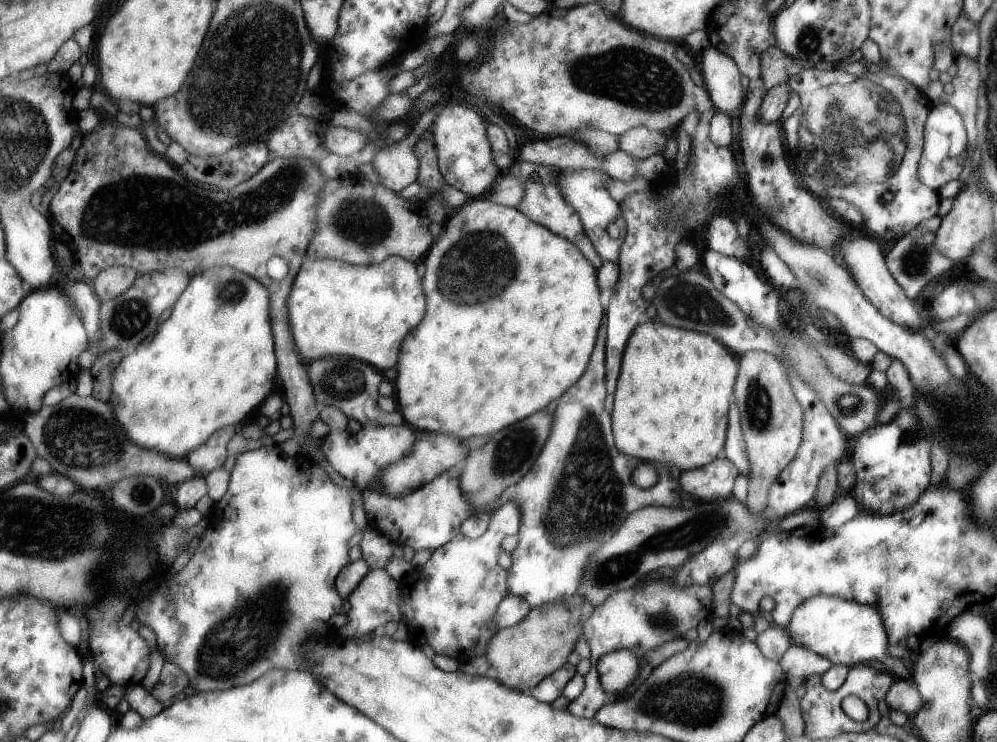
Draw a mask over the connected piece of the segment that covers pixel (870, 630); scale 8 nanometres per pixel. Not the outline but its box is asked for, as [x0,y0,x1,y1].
[787,595,908,677]

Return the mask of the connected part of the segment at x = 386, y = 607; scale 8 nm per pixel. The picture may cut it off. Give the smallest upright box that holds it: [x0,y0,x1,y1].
[342,568,402,636]

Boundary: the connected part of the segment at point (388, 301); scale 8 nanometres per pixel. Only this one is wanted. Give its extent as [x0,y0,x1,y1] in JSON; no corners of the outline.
[288,257,424,370]

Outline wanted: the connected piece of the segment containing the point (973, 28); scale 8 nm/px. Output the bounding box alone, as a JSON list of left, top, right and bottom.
[950,13,980,62]

